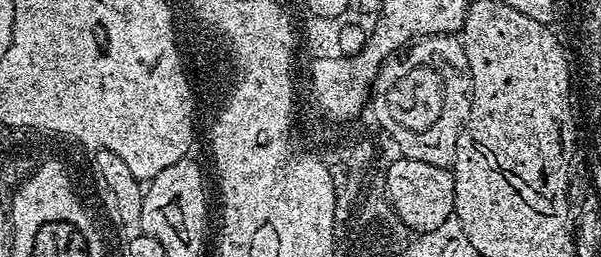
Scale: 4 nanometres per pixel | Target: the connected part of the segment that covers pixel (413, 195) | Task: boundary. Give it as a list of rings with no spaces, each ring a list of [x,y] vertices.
[[[400,156],[394,158],[387,168],[383,184],[397,220],[410,231],[426,234],[431,232],[431,228],[439,228],[443,220],[454,217],[455,180],[452,169],[435,164],[423,164],[423,160],[411,160]]]

